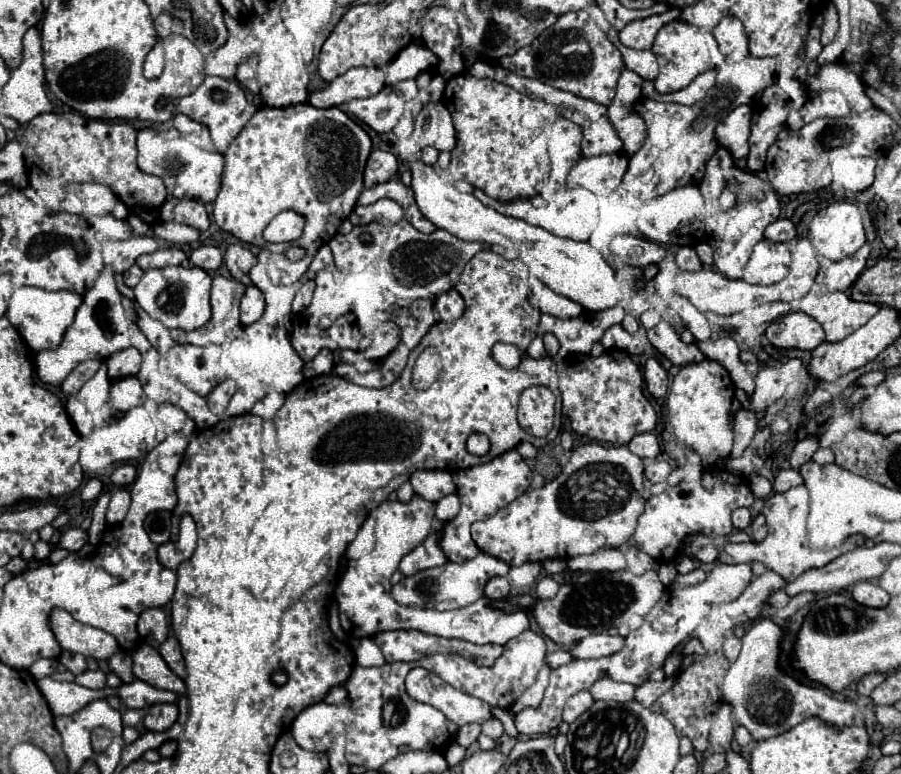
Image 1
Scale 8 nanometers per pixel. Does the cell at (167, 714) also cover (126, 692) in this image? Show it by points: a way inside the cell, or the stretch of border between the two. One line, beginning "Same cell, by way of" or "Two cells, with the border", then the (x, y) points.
Two cells, with the border (146, 710), (146, 708), (151, 707), (151, 705), (156, 704), (176, 704)

